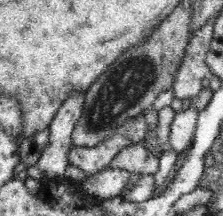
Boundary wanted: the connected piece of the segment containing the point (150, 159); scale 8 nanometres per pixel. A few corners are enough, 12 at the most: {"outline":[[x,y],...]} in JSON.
{"outline":[[141,142],[122,148],[105,169],[157,174],[159,156]]}

